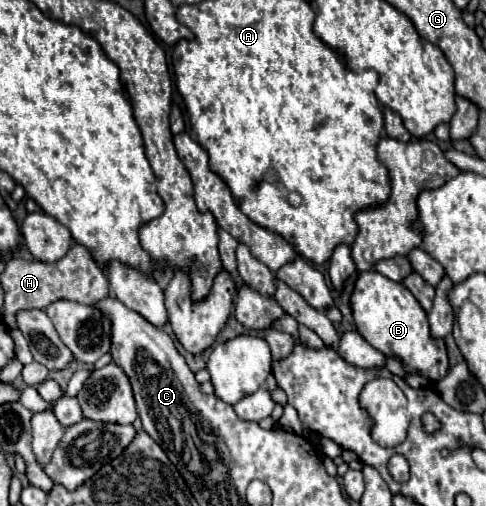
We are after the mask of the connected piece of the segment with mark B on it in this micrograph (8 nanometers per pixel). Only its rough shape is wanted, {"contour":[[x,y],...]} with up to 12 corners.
{"contour":[[376,270],[350,296],[356,330],[408,374],[440,380],[444,340],[412,292]]}

